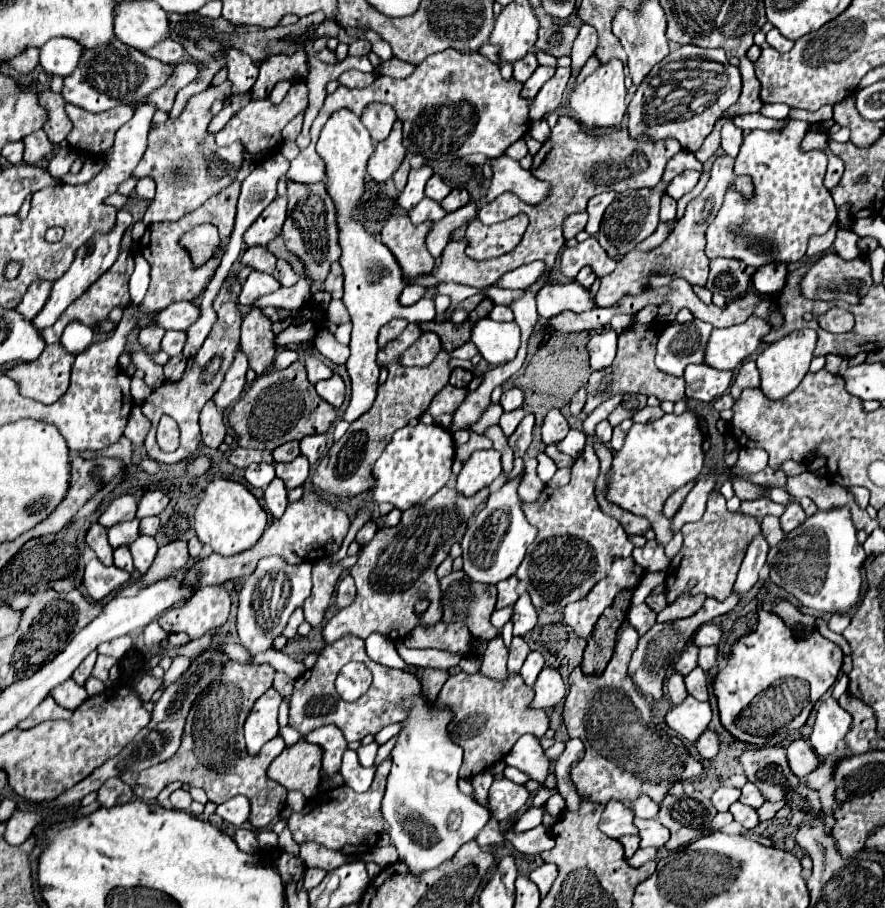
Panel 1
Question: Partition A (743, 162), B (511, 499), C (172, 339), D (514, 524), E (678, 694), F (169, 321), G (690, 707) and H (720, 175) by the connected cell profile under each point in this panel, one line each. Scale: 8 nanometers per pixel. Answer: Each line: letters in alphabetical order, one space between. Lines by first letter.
A
B D
C
E
F
G
H

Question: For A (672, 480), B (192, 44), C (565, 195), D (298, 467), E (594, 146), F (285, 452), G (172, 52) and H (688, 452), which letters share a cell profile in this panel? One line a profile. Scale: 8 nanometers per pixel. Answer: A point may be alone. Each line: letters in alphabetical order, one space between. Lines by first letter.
A H
B
C E
D
F
G

